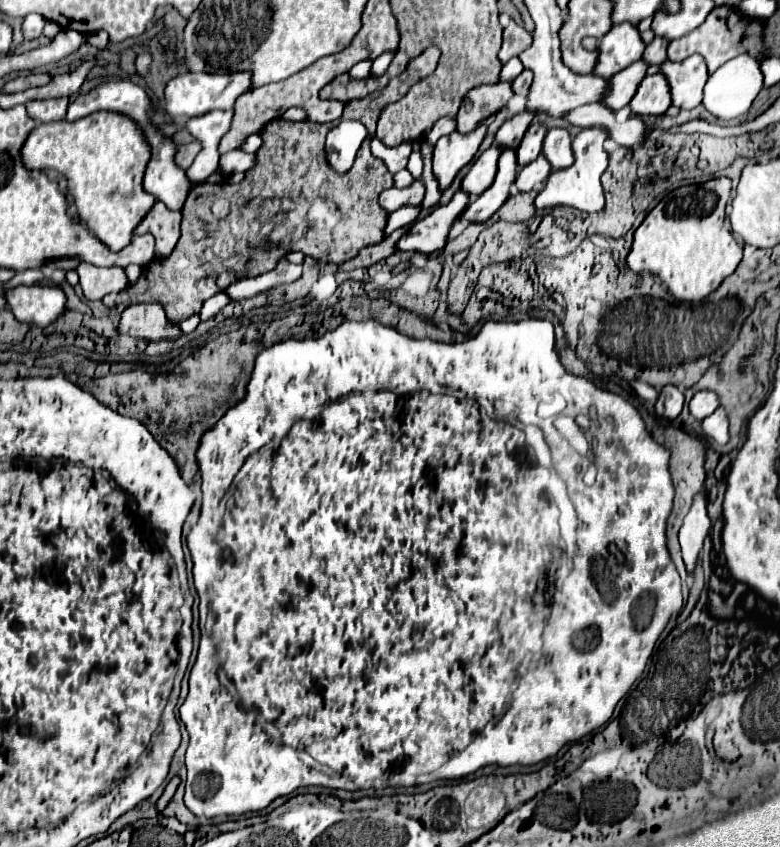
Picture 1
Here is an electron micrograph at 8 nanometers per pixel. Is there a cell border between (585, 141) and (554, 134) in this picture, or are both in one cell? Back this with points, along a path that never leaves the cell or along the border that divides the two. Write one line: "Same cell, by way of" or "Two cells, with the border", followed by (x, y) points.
Two cells, with the border (552, 171), (566, 169), (574, 163), (572, 139)

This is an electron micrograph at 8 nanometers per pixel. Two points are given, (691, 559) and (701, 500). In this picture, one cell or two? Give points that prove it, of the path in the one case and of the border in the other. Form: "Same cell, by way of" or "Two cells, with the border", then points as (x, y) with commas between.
Same cell, by way of (698, 530)

